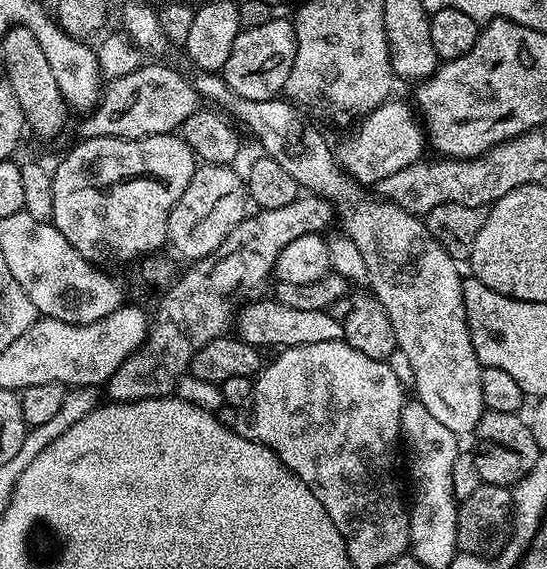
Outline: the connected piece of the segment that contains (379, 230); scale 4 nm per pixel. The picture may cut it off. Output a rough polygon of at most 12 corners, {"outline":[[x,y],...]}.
{"outline":[[199,71],[304,192],[337,208],[418,402],[453,434],[485,410],[460,264],[366,199],[306,114]]}

